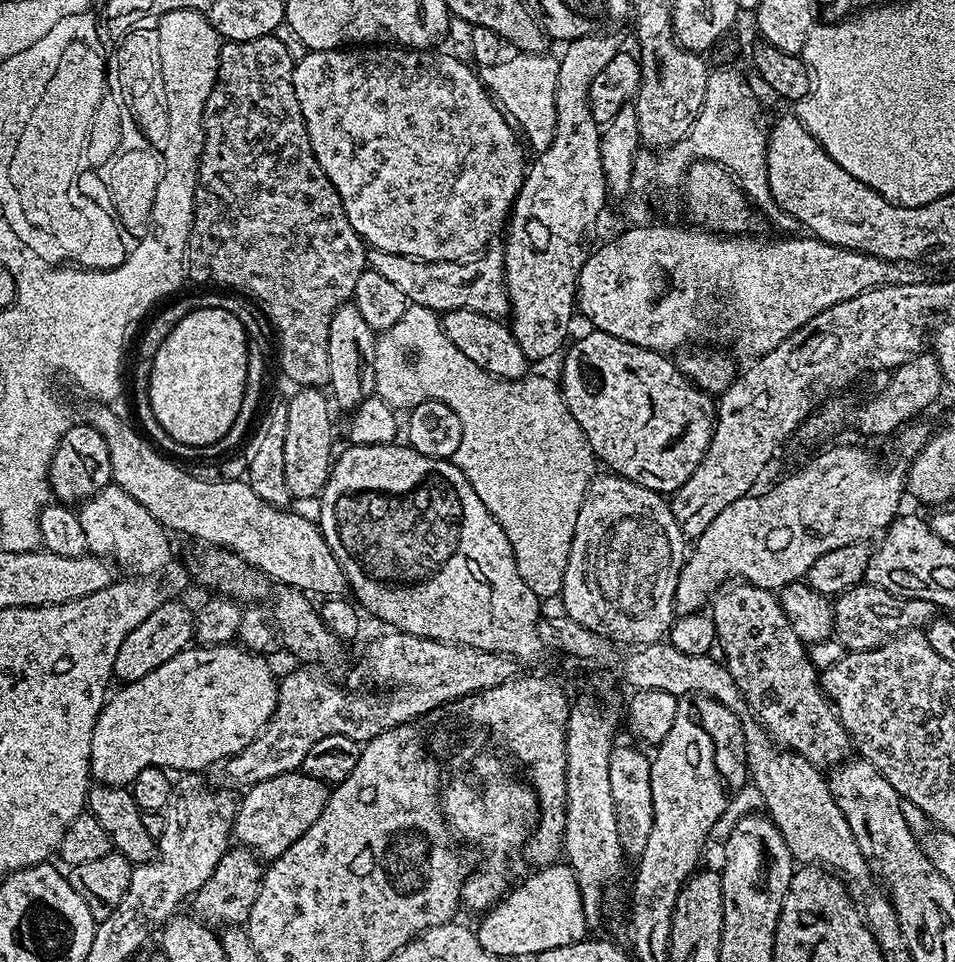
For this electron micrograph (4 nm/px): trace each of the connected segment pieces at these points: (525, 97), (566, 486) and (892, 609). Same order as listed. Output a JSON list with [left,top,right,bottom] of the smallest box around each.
[[478,51,560,154],[374,304,598,597],[834,582,934,652]]

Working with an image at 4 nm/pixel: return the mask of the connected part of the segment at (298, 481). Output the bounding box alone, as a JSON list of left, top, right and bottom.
[286,386,332,501]

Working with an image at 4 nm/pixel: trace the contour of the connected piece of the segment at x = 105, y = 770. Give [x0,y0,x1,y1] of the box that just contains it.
[90,644,278,786]

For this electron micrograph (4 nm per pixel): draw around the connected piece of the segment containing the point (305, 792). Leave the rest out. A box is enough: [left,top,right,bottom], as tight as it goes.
[235,770,329,857]

